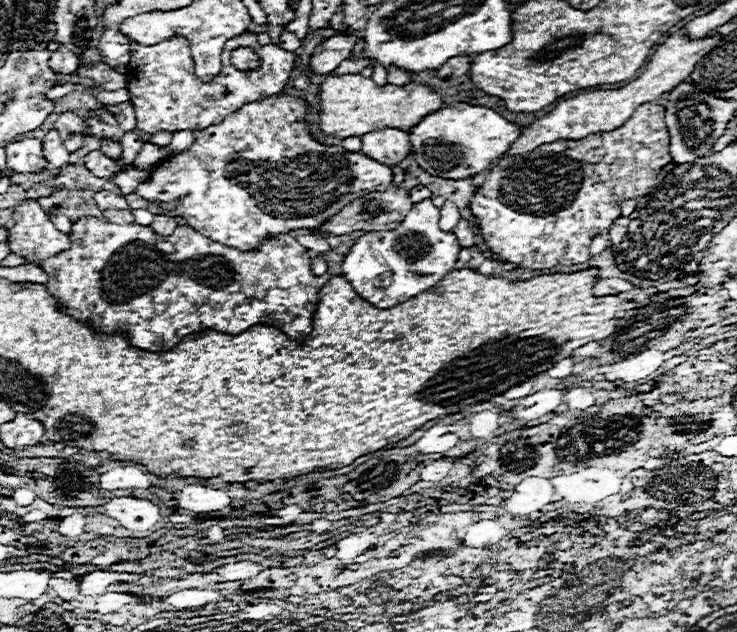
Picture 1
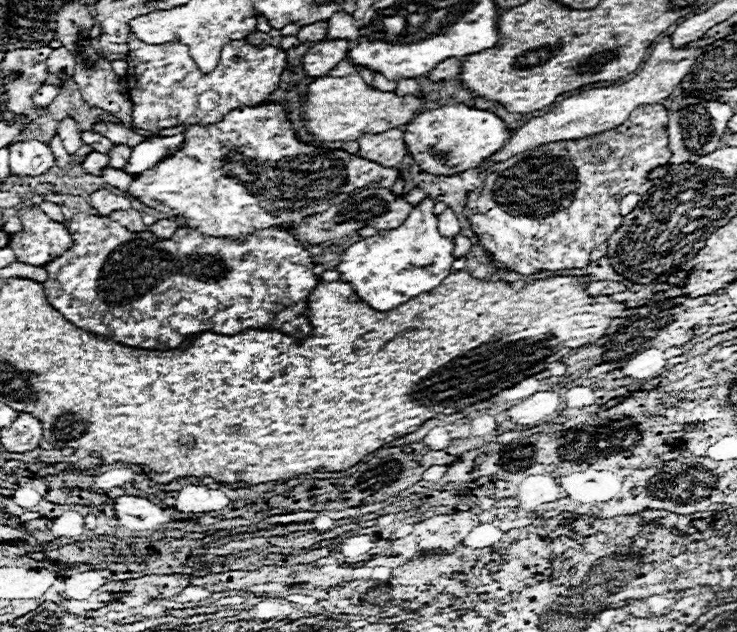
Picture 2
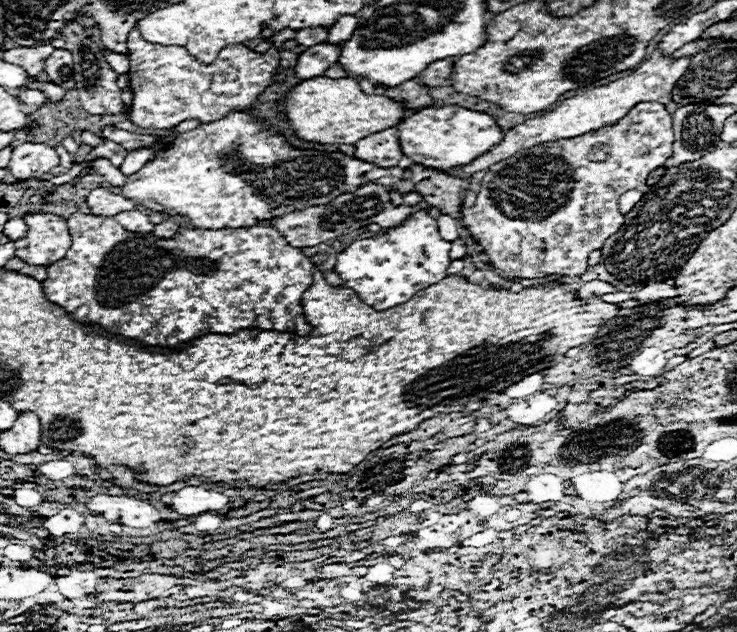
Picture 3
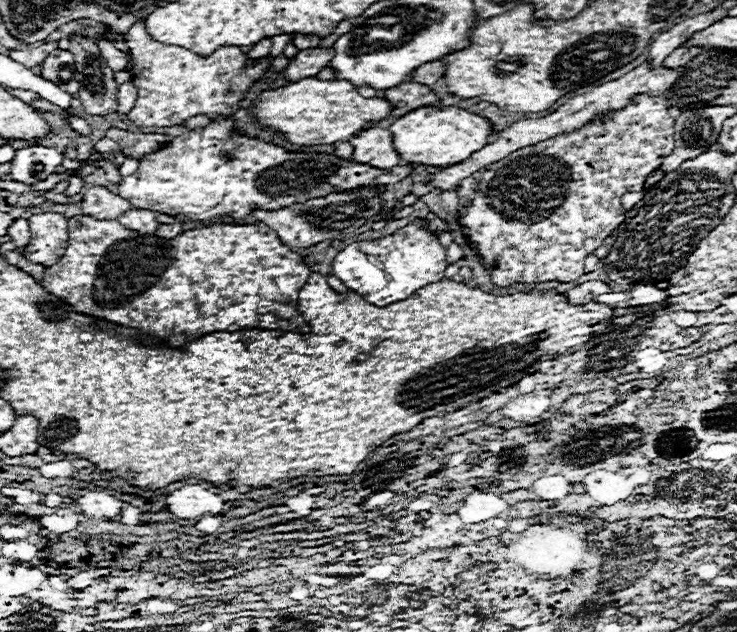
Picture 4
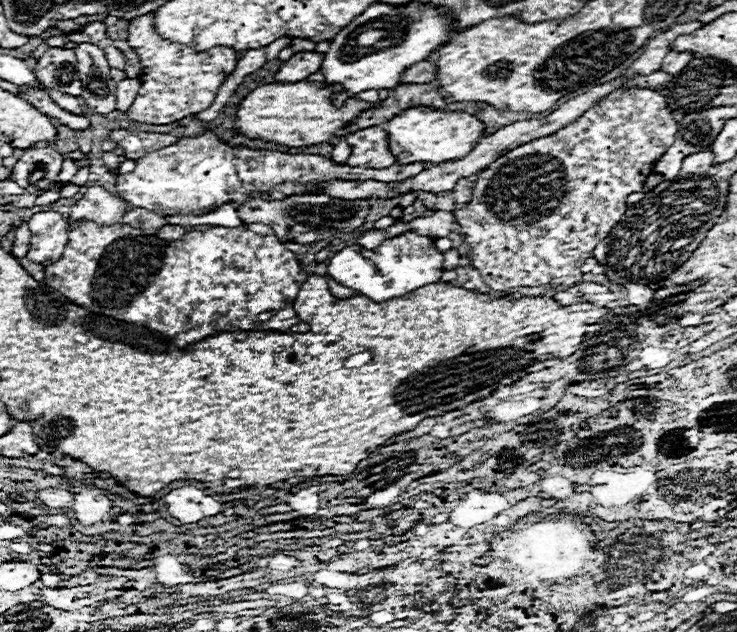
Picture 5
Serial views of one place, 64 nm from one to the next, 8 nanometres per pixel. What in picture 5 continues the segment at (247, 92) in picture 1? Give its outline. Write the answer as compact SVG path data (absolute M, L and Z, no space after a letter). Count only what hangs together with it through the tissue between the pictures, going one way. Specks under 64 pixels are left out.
M154 12L138 16L130 22L128 42L138 52L144 68L140 76L142 86L134 104L128 108L128 116L144 124L170 124L188 114L202 112L212 104L220 84L236 68L236 52L230 48L196 52L190 46L160 38L154 30Z

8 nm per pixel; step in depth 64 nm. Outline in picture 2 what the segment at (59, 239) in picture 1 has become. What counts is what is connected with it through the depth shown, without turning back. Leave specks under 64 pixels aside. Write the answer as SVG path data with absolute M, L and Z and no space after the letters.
M38 206L22 208L18 218L22 220L24 230L10 236L10 248L20 262L44 266L46 262L62 256L72 246L68 228L48 218Z

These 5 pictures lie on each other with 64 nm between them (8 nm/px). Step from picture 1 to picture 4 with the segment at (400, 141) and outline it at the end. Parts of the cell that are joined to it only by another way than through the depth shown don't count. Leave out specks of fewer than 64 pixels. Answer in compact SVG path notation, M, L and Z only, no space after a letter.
M380 126L368 128L358 132L348 140L354 148L352 162L368 164L374 168L394 168L398 166L400 158L392 146L392 132Z

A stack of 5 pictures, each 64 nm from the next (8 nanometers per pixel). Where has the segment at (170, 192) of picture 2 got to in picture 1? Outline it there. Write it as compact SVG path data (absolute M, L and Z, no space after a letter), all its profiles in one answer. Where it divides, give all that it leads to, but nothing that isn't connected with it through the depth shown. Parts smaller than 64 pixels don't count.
M270 96L226 116L224 122L206 130L192 130L194 142L188 150L164 158L150 178L138 184L136 194L150 204L166 210L170 216L182 216L186 224L210 240L252 250L270 234L288 234L290 230L316 228L330 214L350 204L366 192L378 192L392 186L392 168L366 158L360 152L348 152L342 146L318 144L306 130L306 102L292 96Z

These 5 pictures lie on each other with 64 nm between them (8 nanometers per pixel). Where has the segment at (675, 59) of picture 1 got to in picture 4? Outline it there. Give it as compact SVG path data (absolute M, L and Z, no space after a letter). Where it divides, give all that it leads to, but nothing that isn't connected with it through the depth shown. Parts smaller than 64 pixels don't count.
M646 64L634 68L632 72L624 74L622 78L618 80L612 80L612 82L606 82L606 84L600 84L596 88L592 88L592 92L586 92L586 94L580 94L580 96L574 96L570 98L566 104L562 104L558 110L554 110L552 114L544 116L544 118L528 118L528 120L520 120L520 122L514 122L512 126L500 130L494 134L494 138L488 142L488 146L480 148L478 152L474 152L466 162L458 162L454 166L444 166L444 168L436 168L434 174L428 174L426 182L438 190L454 190L462 178L468 178L472 176L474 172L478 170L486 170L486 166L498 162L498 158L506 158L506 154L518 150L518 148L524 148L524 146L532 146L534 142L542 142L546 138L552 138L556 134L562 134L562 132L572 132L576 128L580 128L582 124L586 124L588 120L594 118L594 114L604 114L606 110L618 110L622 106L628 104L628 98L634 96L634 94L650 94L650 96L660 96L662 92L666 92L668 88L672 88L672 84L680 78L682 74L682 68L678 70L670 70L670 68L664 68L664 66L658 66L658 68L648 68Z

